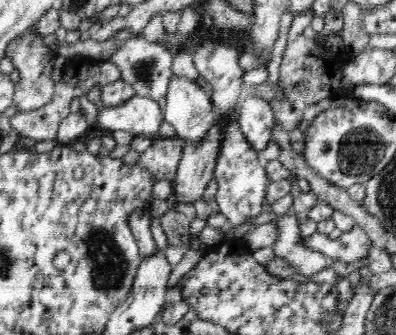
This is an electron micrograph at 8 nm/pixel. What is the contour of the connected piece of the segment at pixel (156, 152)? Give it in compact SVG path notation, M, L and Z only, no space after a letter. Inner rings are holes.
M177 134L171 137L156 138L138 158L138 165L152 171L152 175L157 181L176 178L176 170L186 141Z

